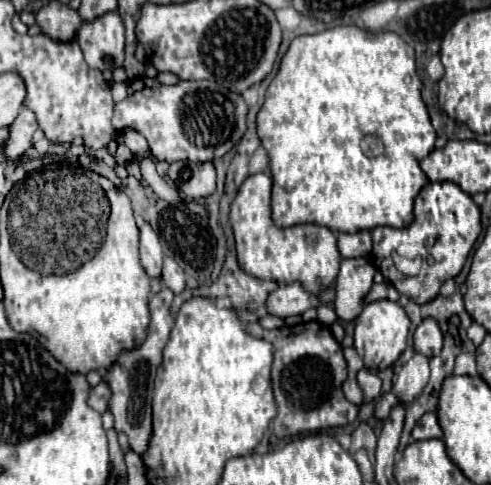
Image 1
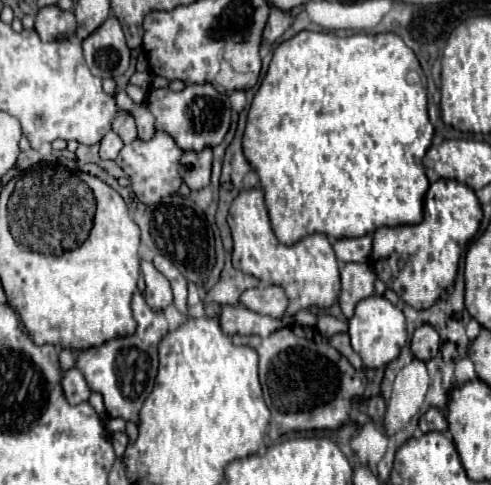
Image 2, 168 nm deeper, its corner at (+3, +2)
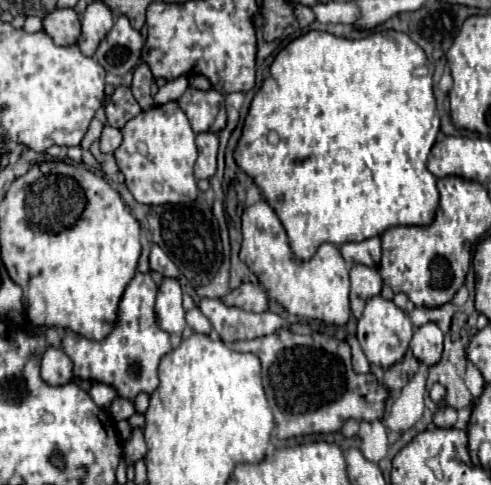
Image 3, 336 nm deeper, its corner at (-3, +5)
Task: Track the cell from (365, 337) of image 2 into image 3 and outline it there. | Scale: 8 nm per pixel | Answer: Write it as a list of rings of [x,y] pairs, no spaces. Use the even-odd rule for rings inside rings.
[[[374,296],[366,302],[364,314],[358,320],[358,342],[368,358],[370,364],[390,368],[392,364],[400,362],[408,350],[408,344],[412,340],[412,322],[410,318],[392,302],[382,296]]]

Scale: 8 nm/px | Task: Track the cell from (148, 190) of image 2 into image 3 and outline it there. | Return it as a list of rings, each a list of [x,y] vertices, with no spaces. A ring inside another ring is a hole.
[[[166,102],[162,106],[154,106],[150,110],[140,112],[132,120],[128,120],[120,132],[122,144],[114,152],[114,158],[136,202],[158,206],[188,204],[198,198],[198,186],[192,174],[198,156],[198,148],[194,144],[196,134],[192,132],[186,114],[176,102]]]

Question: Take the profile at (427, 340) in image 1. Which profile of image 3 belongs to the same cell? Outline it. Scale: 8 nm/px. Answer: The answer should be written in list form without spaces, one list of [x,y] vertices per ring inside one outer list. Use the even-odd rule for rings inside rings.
[[[424,324],[416,328],[410,348],[418,362],[426,366],[434,366],[440,362],[442,356],[442,330],[436,324]]]

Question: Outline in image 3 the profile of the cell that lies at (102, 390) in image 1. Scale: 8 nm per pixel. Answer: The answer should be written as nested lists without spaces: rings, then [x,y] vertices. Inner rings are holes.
[[[48,346],[44,350],[44,356],[40,360],[40,370],[42,370],[44,382],[48,382],[50,386],[68,384],[74,378],[70,358],[60,348],[54,348],[54,346]]]

